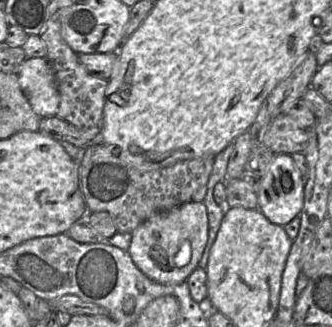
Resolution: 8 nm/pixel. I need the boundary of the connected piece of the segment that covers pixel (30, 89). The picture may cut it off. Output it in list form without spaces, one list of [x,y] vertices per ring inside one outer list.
[[[26,58],[17,76],[33,111],[40,118],[56,116],[60,95],[49,61],[46,58]]]

